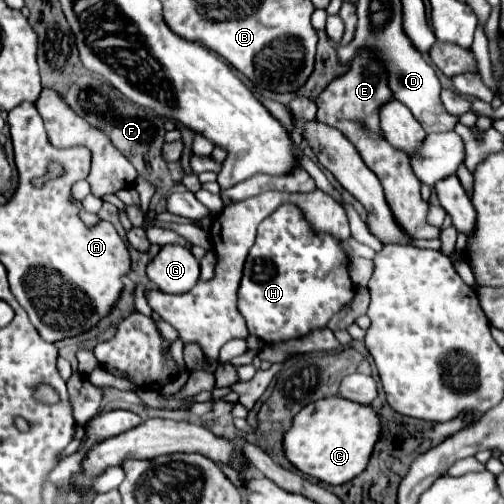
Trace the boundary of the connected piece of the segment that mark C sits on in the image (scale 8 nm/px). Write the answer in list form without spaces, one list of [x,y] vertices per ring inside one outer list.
[[[329,397],[305,405],[283,435],[283,453],[301,473],[327,485],[343,485],[357,477],[369,463],[379,437],[379,417],[369,405],[357,405],[341,397]]]

